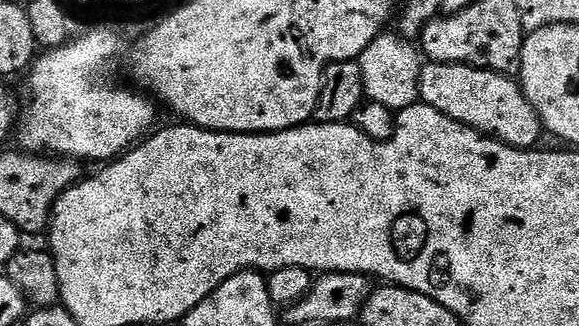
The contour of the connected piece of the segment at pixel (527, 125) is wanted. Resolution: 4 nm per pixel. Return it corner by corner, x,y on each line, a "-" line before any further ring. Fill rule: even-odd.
426,62
420,70
420,100
421,103
432,106
432,110
440,110
440,114
448,114
448,118
513,148
533,149
537,145
534,143
544,136
540,118
536,110
532,110
532,102
528,102
528,98
522,92
521,83
513,75
505,72
490,72
486,68
474,68
471,64

